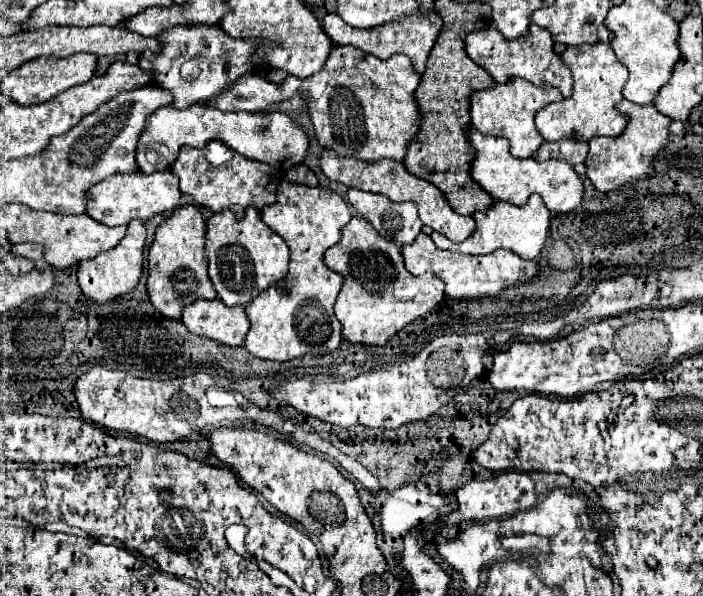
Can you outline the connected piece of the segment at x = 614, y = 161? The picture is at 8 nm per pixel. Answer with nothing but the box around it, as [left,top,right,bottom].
[586,100,672,192]

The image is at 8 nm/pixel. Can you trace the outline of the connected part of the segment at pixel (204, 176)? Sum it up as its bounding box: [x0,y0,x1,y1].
[170,141,280,218]

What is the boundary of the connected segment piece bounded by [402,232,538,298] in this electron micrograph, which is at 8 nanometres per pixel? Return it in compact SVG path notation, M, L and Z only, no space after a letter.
M424 232L416 236L412 244L402 246L402 256L406 270L410 274L426 274L432 272L434 276L442 278L446 284L446 296L450 298L484 298L484 296L498 296L504 288L530 280L538 274L538 266L532 260L522 260L518 254L510 250L494 250L492 254L484 256L470 256L470 254L458 254L458 252L446 252L434 246L432 238Z

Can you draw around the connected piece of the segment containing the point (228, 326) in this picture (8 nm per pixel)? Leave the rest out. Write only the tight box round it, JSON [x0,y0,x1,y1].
[180,298,250,346]

